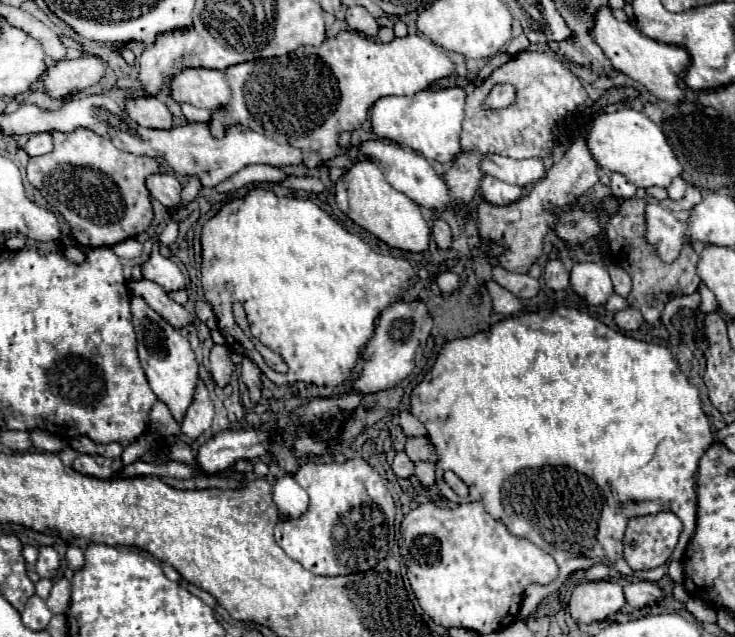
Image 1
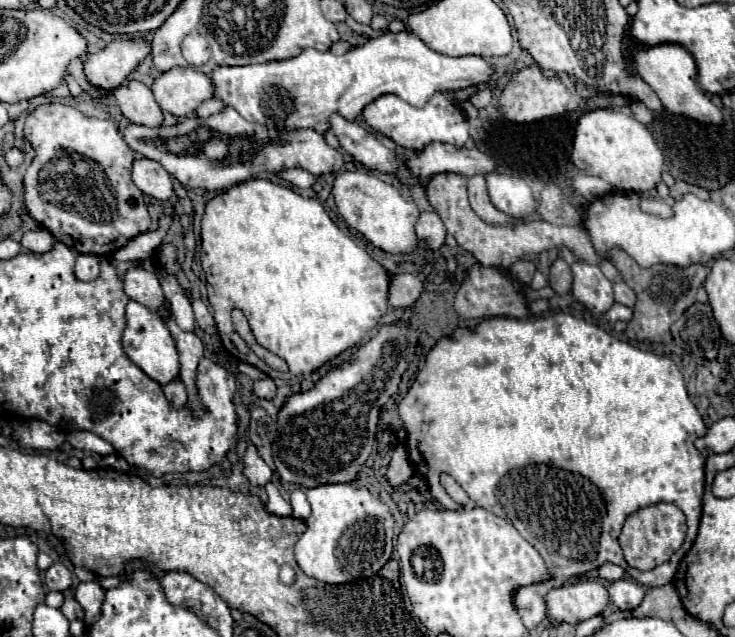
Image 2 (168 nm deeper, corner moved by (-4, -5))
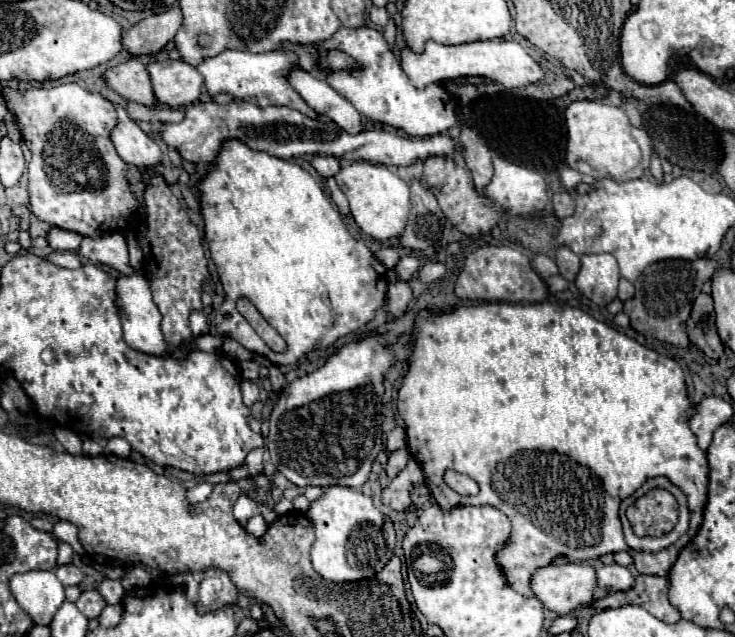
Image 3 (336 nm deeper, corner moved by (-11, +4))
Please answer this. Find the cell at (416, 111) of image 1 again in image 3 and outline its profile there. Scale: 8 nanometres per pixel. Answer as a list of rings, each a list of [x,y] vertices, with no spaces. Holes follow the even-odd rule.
[[[363,26],[357,30],[351,28],[339,28],[335,36],[319,42],[319,44],[293,44],[293,42],[283,42],[281,50],[297,54],[297,62],[301,68],[311,72],[319,68],[317,61],[318,54],[329,52],[329,50],[341,50],[349,54],[355,60],[355,68],[349,70],[335,70],[335,72],[323,72],[323,80],[335,88],[343,98],[347,98],[359,114],[365,118],[371,118],[373,122],[389,124],[395,128],[403,128],[409,136],[435,136],[445,130],[451,130],[457,126],[457,116],[455,116],[455,98],[439,84],[429,84],[423,90],[417,90],[411,86],[409,78],[401,70],[401,64],[397,56],[389,50],[383,34],[375,28]]]

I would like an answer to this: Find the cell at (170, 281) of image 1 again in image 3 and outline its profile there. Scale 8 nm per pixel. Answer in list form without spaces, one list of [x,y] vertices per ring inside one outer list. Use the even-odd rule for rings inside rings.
[[[195,312],[191,314],[191,332],[193,336],[201,336],[201,334],[207,334],[209,332],[209,324],[207,324],[207,318],[201,314],[201,312]]]

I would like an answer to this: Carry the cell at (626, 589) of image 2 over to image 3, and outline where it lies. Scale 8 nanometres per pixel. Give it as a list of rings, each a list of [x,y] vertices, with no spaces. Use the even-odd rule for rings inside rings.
[[[613,562],[597,568],[597,586],[607,592],[627,590],[631,588],[631,584],[635,584],[635,578],[625,566],[619,566]]]

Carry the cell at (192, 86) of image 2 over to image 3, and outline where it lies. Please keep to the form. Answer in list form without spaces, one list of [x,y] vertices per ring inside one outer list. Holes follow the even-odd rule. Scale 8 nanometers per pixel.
[[[161,58],[149,62],[147,72],[151,76],[155,100],[159,104],[181,108],[199,100],[203,76],[199,76],[199,72],[191,64],[183,60]]]

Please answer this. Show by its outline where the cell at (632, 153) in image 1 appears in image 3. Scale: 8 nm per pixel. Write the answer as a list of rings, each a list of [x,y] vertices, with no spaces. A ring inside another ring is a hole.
[[[615,91],[603,99],[571,102],[565,110],[565,126],[567,126],[567,156],[565,162],[569,168],[593,176],[605,178],[611,176],[617,182],[633,180],[643,176],[649,168],[649,160],[653,154],[651,138],[643,128],[635,128],[629,124],[627,114],[613,105],[622,102],[622,95]]]

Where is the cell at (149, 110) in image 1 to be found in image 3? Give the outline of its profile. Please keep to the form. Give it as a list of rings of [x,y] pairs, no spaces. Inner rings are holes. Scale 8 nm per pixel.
[[[139,58],[125,60],[115,68],[103,72],[103,82],[107,88],[115,90],[119,96],[131,102],[139,102],[143,106],[153,106],[155,96],[151,92],[151,80],[147,76],[147,68]]]

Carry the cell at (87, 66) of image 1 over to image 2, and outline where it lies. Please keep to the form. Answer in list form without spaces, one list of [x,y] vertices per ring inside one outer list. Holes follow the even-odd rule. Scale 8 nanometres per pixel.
[[[118,39],[84,61],[84,75],[90,85],[110,91],[126,83],[128,75],[146,55],[150,55],[148,43]]]

